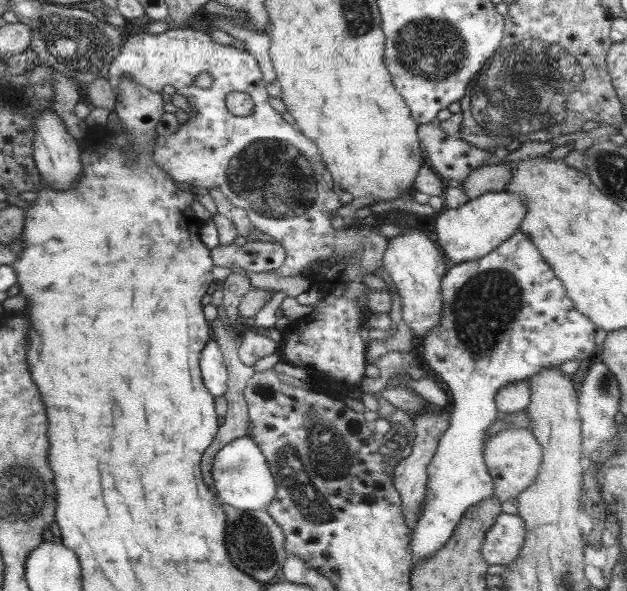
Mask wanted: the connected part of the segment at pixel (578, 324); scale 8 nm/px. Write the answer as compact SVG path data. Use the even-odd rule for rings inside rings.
M521 231L480 259L451 265L441 281L441 296L441 321L420 341L419 362L446 383L452 407L449 426L429 463L421 515L412 525L409 548L413 564L429 557L449 541L470 506L493 497L494 483L485 467L484 445L486 431L498 415L497 391L510 382L522 382L545 367L559 366L566 359L581 361L594 349L592 320L577 310L561 280L553 274L529 236Z

